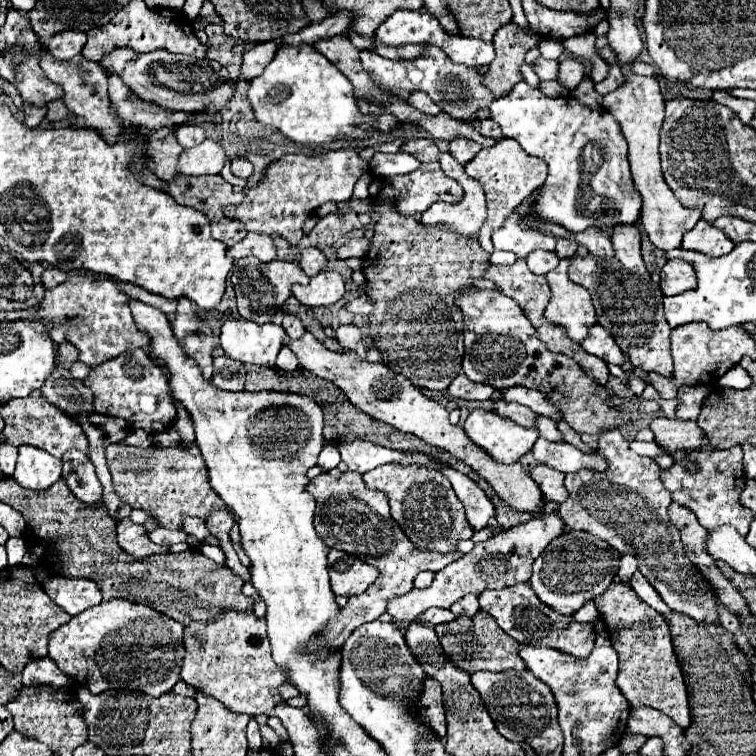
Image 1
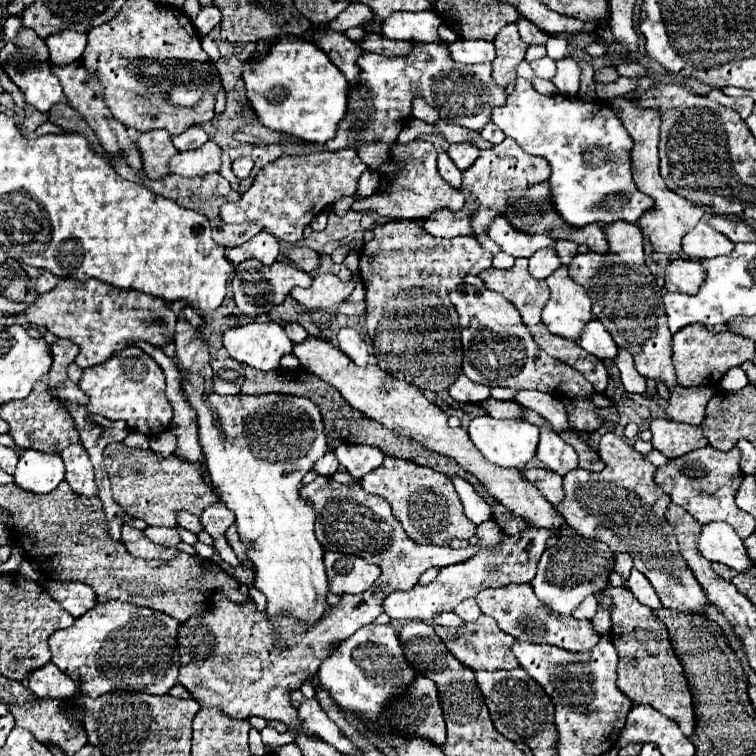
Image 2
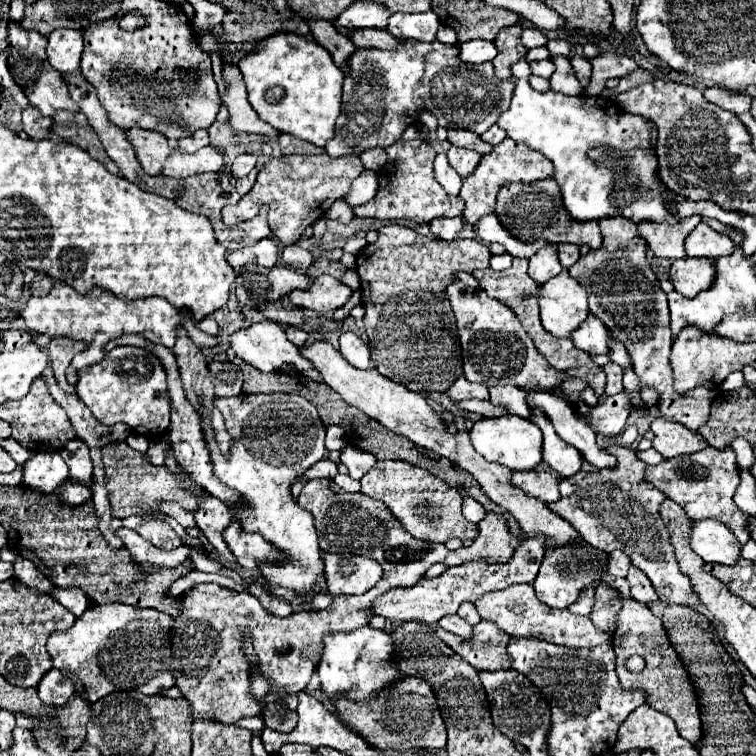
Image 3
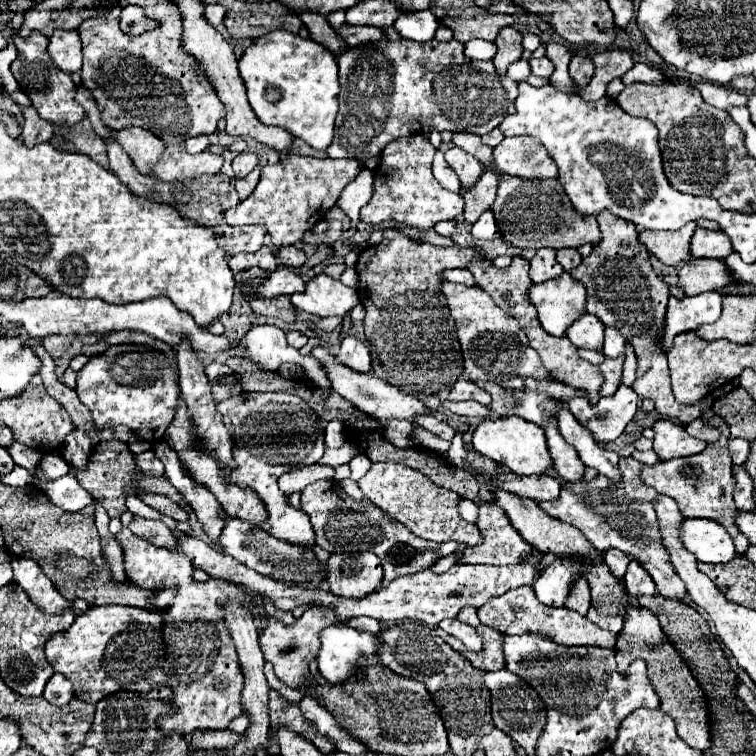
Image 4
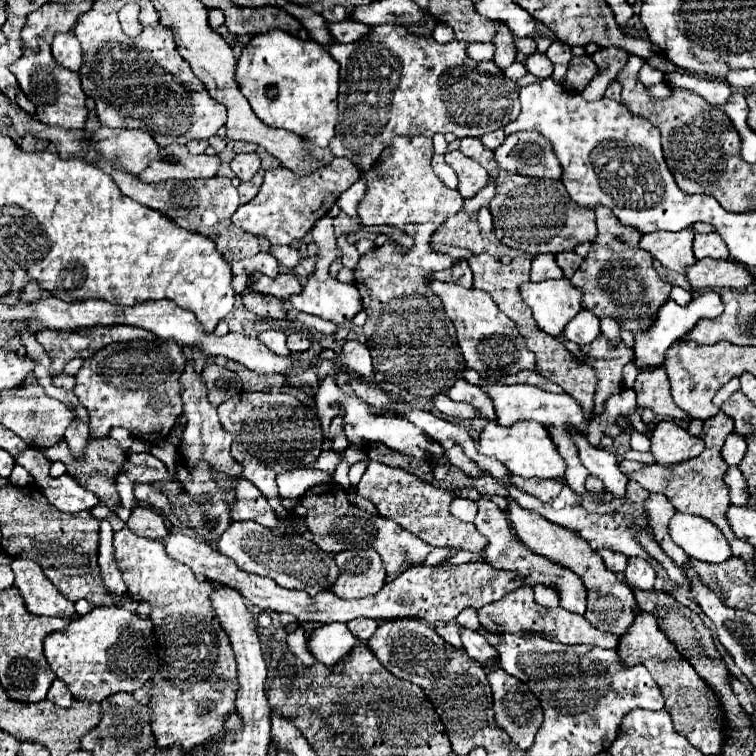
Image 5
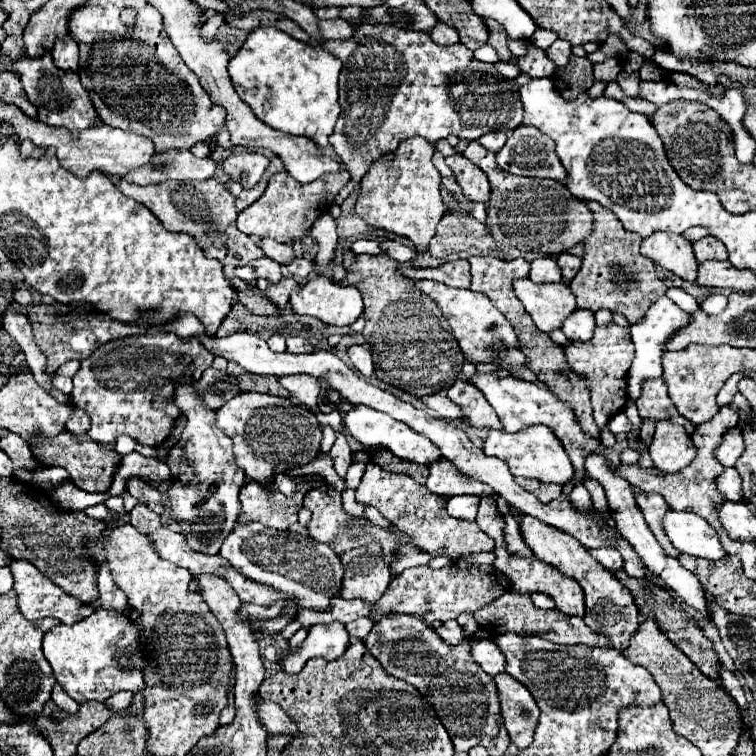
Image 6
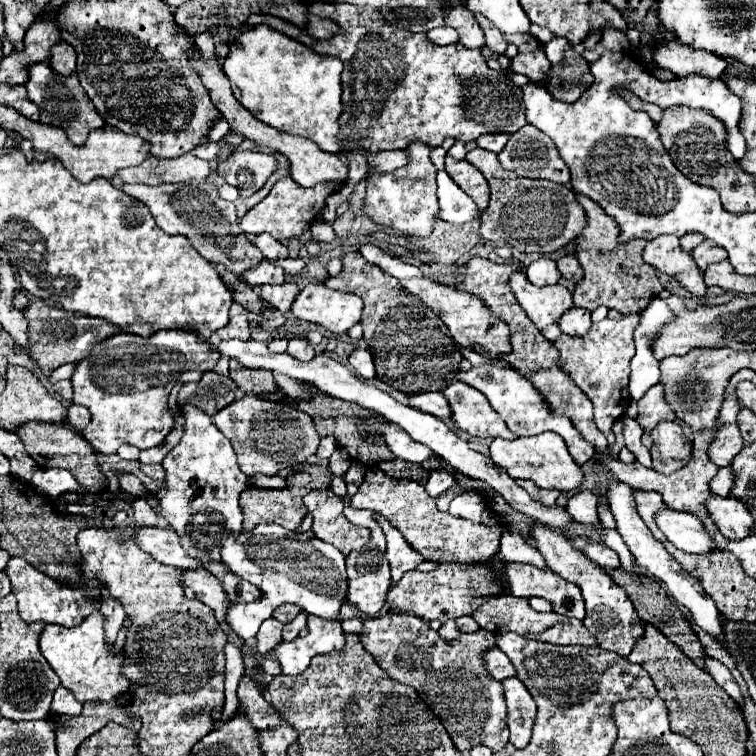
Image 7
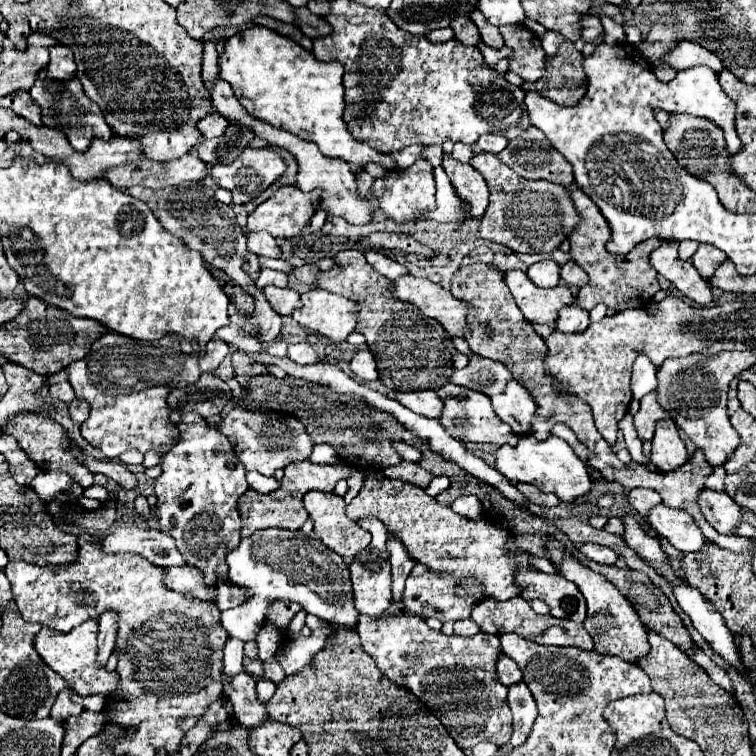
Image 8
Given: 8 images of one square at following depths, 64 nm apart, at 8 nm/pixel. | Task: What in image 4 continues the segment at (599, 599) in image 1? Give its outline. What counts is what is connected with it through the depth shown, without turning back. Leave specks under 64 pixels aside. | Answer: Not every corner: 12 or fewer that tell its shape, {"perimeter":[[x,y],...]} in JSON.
{"perimeter":[[628,604],[622,674],[648,664],[660,710],[696,750],[710,746],[704,694],[648,608]]}

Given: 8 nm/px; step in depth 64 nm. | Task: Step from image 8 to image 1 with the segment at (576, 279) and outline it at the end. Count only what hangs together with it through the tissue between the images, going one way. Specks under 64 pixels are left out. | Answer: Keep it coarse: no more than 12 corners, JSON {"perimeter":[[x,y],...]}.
{"perimeter":[[558,238],[556,254],[572,258],[578,244],[568,238]]}

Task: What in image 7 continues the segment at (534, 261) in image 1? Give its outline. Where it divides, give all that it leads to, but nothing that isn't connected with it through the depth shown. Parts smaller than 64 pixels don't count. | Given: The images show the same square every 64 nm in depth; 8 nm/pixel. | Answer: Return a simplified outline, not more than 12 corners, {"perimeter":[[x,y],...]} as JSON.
{"perimeter":[[540,258],[526,268],[536,286],[558,284],[562,278],[552,258]]}

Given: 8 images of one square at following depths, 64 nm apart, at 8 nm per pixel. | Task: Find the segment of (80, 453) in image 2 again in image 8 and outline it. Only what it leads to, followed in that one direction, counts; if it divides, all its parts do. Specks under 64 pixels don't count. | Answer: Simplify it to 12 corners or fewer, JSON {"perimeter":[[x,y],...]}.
{"perimeter":[[84,400],[68,404],[70,418],[76,424],[88,420],[88,404]]}

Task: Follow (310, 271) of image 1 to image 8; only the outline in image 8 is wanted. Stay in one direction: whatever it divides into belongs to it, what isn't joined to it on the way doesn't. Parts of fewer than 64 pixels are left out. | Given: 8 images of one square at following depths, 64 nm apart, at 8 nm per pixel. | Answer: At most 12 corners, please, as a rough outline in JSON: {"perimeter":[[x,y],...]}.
{"perimeter":[[250,232],[248,250],[266,258],[282,256],[268,232]]}

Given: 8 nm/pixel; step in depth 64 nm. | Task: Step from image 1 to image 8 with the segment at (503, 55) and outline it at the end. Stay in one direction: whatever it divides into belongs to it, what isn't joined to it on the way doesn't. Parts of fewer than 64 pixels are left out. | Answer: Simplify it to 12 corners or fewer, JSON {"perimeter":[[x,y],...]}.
{"perimeter":[[474,10],[470,18],[478,26],[486,46],[504,48],[500,30]]}

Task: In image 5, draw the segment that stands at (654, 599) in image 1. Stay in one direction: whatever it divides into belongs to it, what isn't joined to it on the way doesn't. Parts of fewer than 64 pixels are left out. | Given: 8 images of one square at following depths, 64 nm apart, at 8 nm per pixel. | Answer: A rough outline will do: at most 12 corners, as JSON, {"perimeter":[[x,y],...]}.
{"perimeter":[[628,560],[624,578],[632,590],[652,590],[656,574],[646,560]]}

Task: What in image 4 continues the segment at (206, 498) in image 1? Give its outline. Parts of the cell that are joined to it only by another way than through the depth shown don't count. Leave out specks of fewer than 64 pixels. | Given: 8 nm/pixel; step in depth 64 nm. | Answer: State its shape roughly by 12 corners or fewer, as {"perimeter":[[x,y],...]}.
{"perimeter":[[128,444],[94,446],[82,488],[104,498],[110,518],[126,512],[126,492],[146,490],[182,502],[166,476],[136,466]]}

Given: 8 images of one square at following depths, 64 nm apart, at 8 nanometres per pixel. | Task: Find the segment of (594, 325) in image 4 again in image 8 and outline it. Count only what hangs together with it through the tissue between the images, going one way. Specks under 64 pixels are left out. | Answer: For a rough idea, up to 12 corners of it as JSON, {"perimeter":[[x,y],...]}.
{"perimeter":[[578,306],[560,310],[556,328],[562,332],[584,332],[588,310]]}

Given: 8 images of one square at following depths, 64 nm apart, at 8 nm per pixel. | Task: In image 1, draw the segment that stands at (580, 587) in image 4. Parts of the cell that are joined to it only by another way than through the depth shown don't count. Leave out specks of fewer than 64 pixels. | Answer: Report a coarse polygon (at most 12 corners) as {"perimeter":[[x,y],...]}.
{"perimeter":[[586,602],[572,618],[594,624],[598,618],[594,602]]}

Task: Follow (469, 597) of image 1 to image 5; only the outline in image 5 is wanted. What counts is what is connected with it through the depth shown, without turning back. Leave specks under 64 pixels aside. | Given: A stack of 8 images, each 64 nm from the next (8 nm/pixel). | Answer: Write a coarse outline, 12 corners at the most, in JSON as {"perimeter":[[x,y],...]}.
{"perimeter":[[464,608],[456,622],[478,630],[480,622],[474,608]]}

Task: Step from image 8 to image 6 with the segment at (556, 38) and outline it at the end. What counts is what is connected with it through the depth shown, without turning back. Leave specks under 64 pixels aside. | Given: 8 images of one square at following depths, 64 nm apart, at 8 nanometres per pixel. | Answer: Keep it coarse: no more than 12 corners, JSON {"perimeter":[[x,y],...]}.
{"perimeter":[[564,40],[546,50],[548,58],[556,64],[556,70],[566,68],[570,58],[570,46]]}

